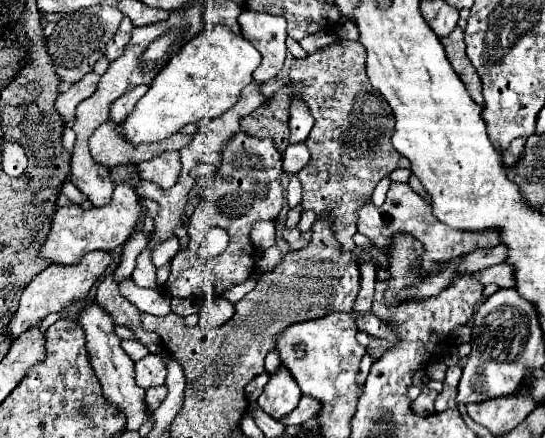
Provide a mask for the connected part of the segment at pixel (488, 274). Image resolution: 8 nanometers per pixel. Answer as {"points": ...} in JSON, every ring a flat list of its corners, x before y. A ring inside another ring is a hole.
{"points":[[507,262,497,264,497,266,491,266,491,268,485,268,485,270,477,272,475,278,477,278,481,284,485,284,485,286,491,284,491,282,495,282,499,288,511,288,511,286,515,286,513,266,509,266]]}

